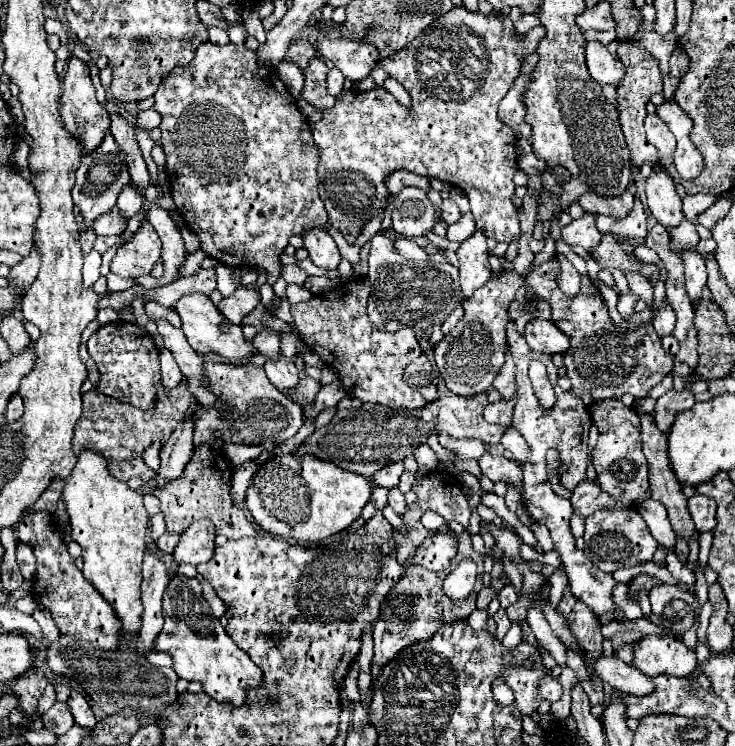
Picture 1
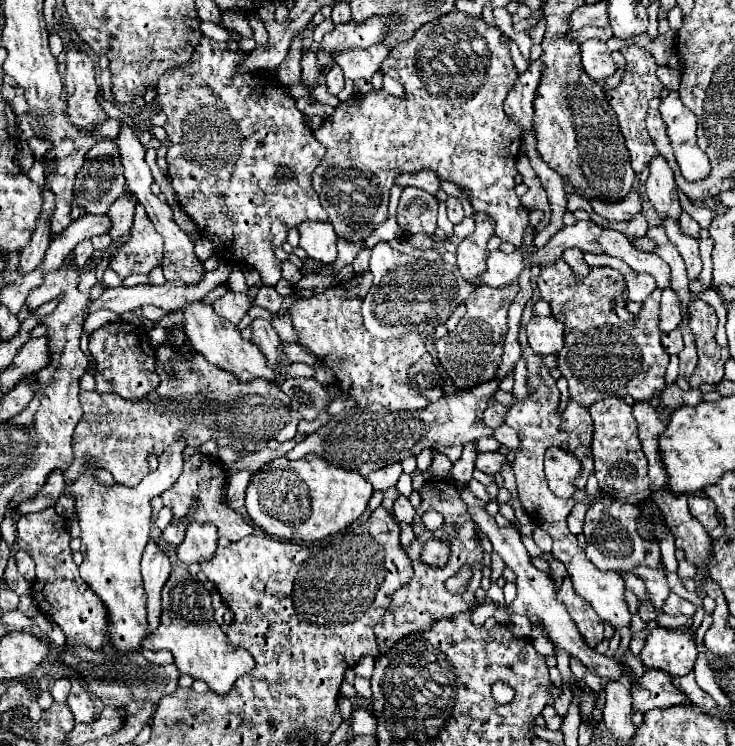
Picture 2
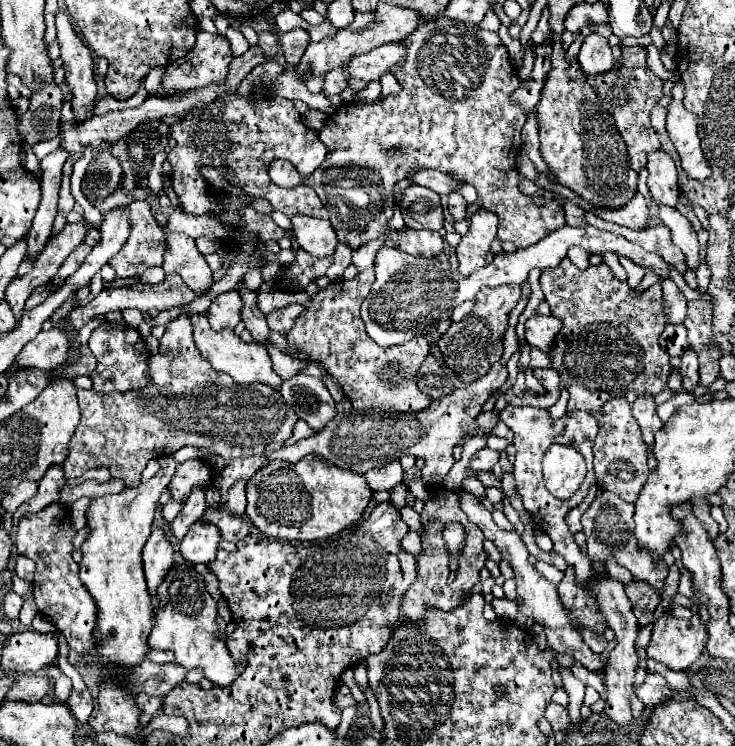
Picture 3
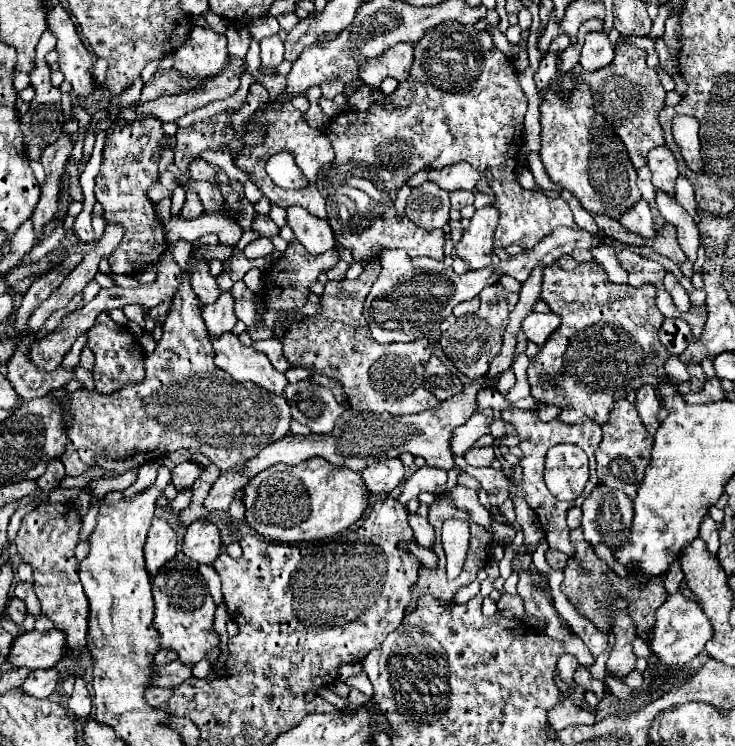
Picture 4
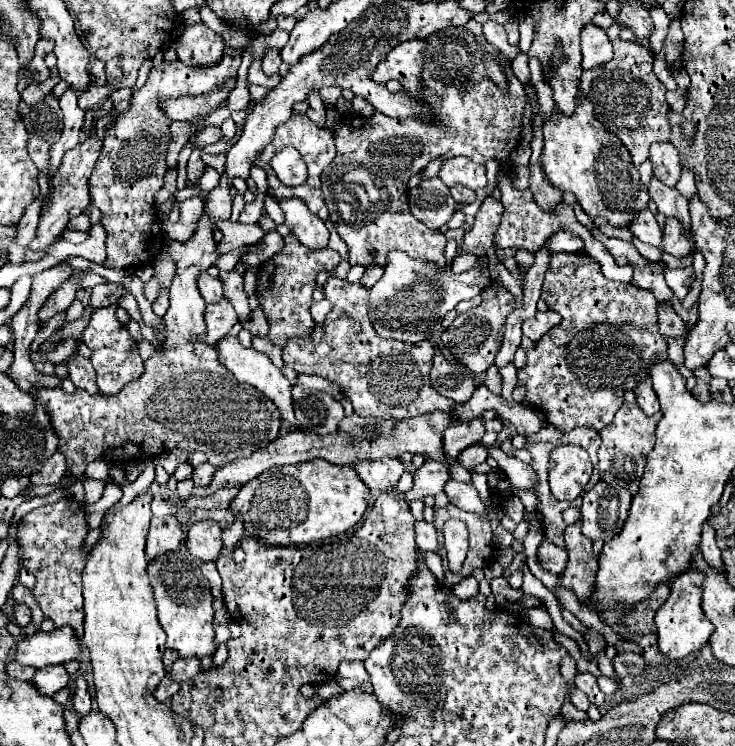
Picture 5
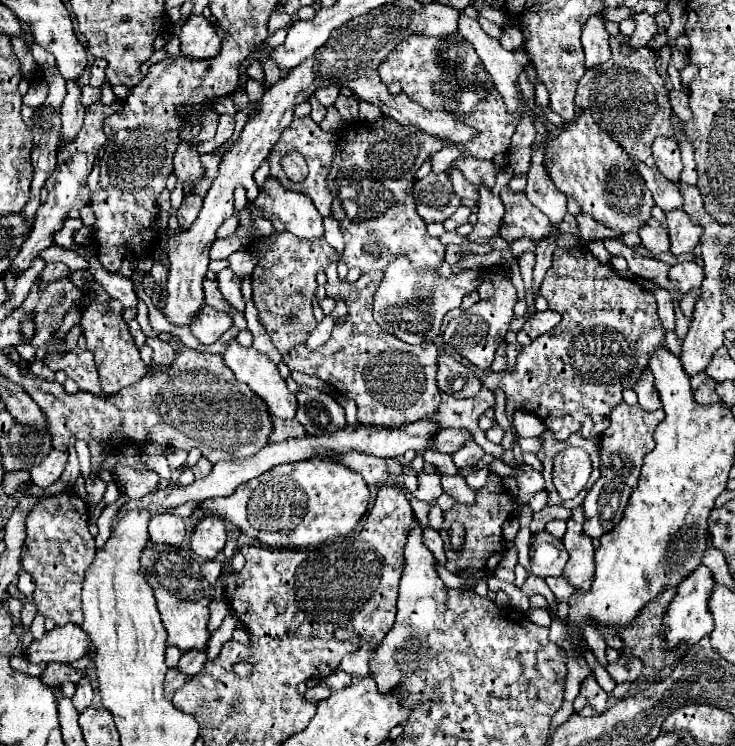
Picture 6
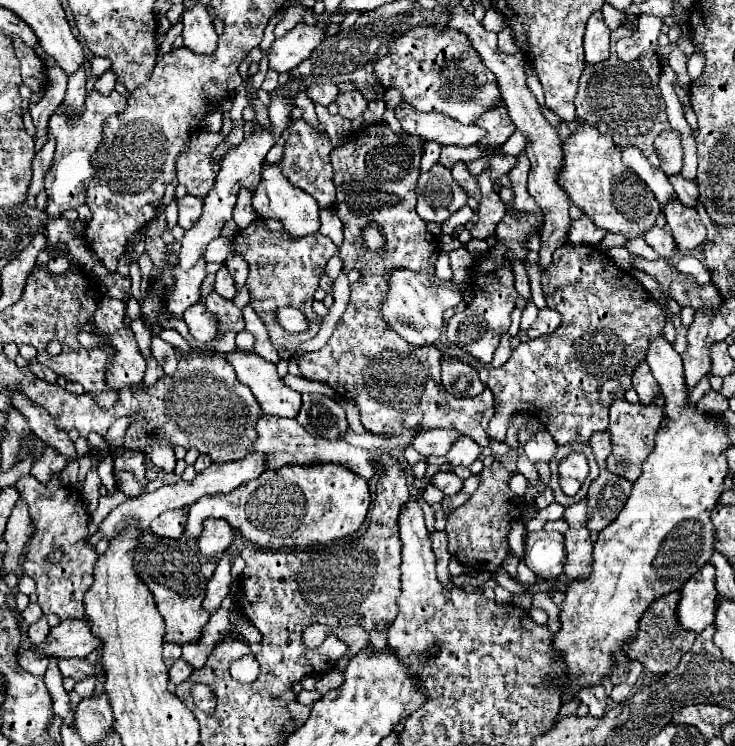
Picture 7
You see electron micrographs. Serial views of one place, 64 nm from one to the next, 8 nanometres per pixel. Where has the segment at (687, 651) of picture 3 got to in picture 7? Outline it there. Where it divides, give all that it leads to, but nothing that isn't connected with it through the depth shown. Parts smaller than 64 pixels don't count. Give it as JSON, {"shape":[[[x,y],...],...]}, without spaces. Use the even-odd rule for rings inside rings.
{"shape":[[[704,564],[704,568],[684,584],[680,594],[682,598],[678,602],[678,620],[686,630],[702,632],[708,624],[714,622],[718,592],[712,564]]]}

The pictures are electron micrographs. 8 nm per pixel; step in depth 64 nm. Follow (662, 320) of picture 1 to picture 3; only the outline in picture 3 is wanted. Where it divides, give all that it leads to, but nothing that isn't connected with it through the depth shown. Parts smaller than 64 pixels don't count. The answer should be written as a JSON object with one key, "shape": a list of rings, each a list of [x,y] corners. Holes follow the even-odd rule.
{"shape":[[[662,280],[662,290],[664,290],[664,300],[668,300],[670,304],[670,314],[668,314],[668,322],[676,324],[676,322],[684,322],[686,318],[686,298],[680,292],[680,288],[672,282],[672,280]]]}

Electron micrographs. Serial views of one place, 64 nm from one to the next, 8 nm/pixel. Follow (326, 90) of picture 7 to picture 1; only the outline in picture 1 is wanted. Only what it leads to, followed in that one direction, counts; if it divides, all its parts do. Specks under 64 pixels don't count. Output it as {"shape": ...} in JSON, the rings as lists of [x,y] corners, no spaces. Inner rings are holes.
{"shape":[[[332,68],[332,70],[328,72],[328,92],[330,92],[332,96],[338,96],[338,94],[342,92],[342,86],[344,86],[344,76],[342,76],[342,72],[340,72],[338,68]]]}

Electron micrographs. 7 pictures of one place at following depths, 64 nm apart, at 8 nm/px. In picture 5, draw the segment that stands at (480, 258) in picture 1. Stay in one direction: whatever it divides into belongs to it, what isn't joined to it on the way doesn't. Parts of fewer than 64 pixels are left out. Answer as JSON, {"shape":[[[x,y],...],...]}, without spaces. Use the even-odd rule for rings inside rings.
{"shape":[[[486,196],[482,200],[482,206],[476,214],[476,222],[472,226],[472,230],[464,236],[464,244],[462,250],[464,252],[472,252],[476,256],[484,256],[486,250],[492,246],[494,242],[494,234],[498,230],[500,218],[502,218],[502,204],[500,200]]]}

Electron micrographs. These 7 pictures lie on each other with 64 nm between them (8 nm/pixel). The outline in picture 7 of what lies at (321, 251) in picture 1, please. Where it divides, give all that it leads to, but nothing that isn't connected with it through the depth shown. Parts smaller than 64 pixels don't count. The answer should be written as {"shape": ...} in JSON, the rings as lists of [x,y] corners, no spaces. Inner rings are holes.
{"shape":[[[264,164],[262,180],[260,180],[260,184],[258,184],[256,192],[254,192],[252,206],[262,218],[274,218],[274,220],[282,222],[284,228],[294,236],[316,234],[318,228],[320,228],[316,200],[312,196],[308,196],[306,192],[300,192],[300,188],[288,184],[288,180],[284,180],[278,164]]]}

